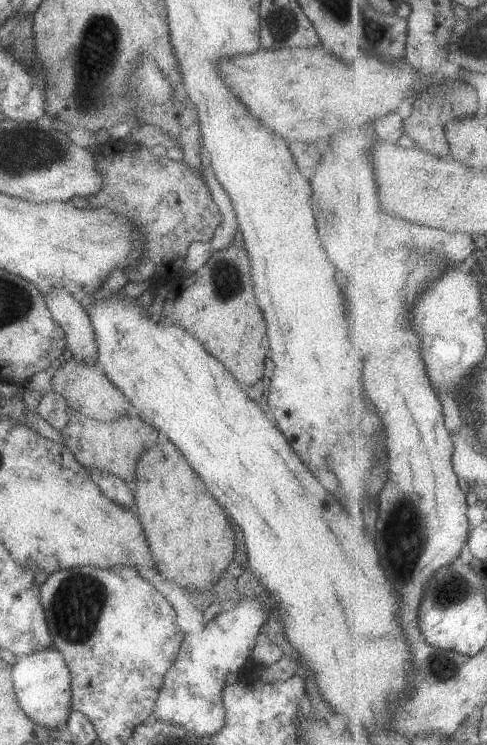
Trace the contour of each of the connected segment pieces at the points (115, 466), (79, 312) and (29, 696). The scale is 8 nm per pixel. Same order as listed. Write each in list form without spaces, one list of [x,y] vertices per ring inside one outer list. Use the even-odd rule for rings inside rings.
[[[66,407],[67,424],[63,426],[60,435],[63,444],[71,451],[75,460],[87,470],[99,470],[113,474],[124,480],[129,486],[135,482],[135,465],[139,456],[151,446],[157,444],[157,431],[147,426],[140,418],[130,415],[119,416],[111,422],[99,422]]]
[[[55,288],[43,296],[53,320],[65,333],[67,356],[93,366],[97,360],[97,346],[86,310],[63,288]]]
[[[52,646],[18,657],[12,666],[11,678],[19,706],[29,720],[43,728],[60,729],[65,726],[71,711],[71,678],[58,650]]]

